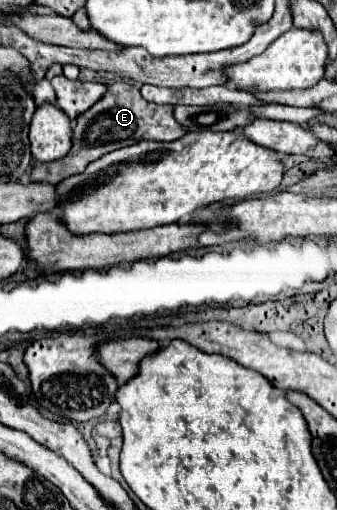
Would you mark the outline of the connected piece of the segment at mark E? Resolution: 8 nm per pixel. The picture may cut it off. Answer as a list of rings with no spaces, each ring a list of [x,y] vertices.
[[[111,80],[107,82],[107,92],[103,94],[103,98],[91,106],[83,116],[79,116],[79,120],[75,122],[73,128],[73,148],[67,154],[67,158],[63,160],[55,160],[55,162],[47,162],[47,164],[35,164],[33,166],[33,174],[31,180],[33,182],[51,182],[51,184],[59,184],[61,180],[81,174],[91,162],[95,162],[97,158],[137,144],[141,138],[155,138],[155,140],[163,140],[163,142],[171,142],[175,138],[181,138],[187,132],[185,126],[181,126],[175,118],[173,118],[173,106],[171,104],[151,104],[147,102],[141,92],[131,86],[129,82],[123,80]]]

